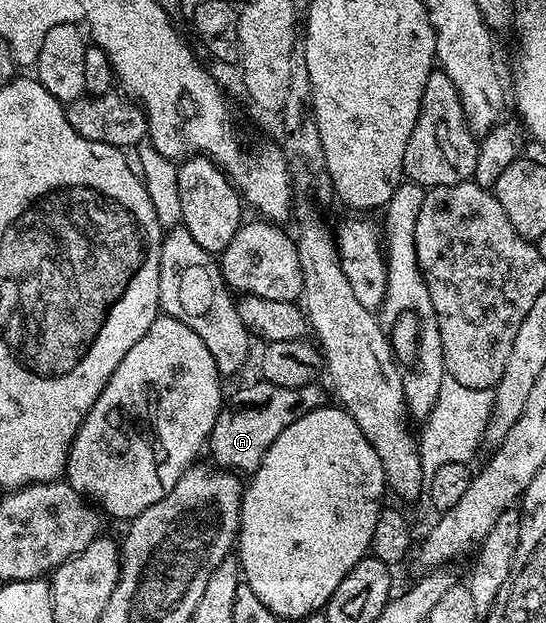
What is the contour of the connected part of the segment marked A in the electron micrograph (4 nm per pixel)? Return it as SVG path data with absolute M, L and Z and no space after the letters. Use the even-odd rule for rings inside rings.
M256 379L256 384L247 384L235 393L230 393L229 402L224 403L217 414L217 422L209 437L210 459L218 467L234 470L236 473L253 474L259 469L259 464L265 458L269 446L297 418L309 414L313 410L324 407L329 400L329 392L312 382L300 388L277 386L268 380Z

